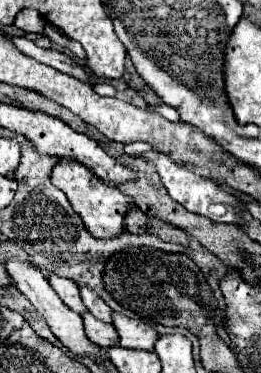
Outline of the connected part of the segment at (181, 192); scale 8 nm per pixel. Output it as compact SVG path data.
M149 153L149 157L145 157L147 161L155 163L159 175L161 175L161 181L165 185L165 189L169 191L169 195L179 201L185 209L193 211L193 213L199 213L203 217L209 217L211 221L215 223L231 223L231 221L239 221L241 219L241 213L245 211L245 203L241 199L237 199L235 195L223 191L213 179L207 179L207 177L201 177L201 175L195 175L193 171L189 171L187 167L181 167L177 163L173 163L167 155L163 153Z

